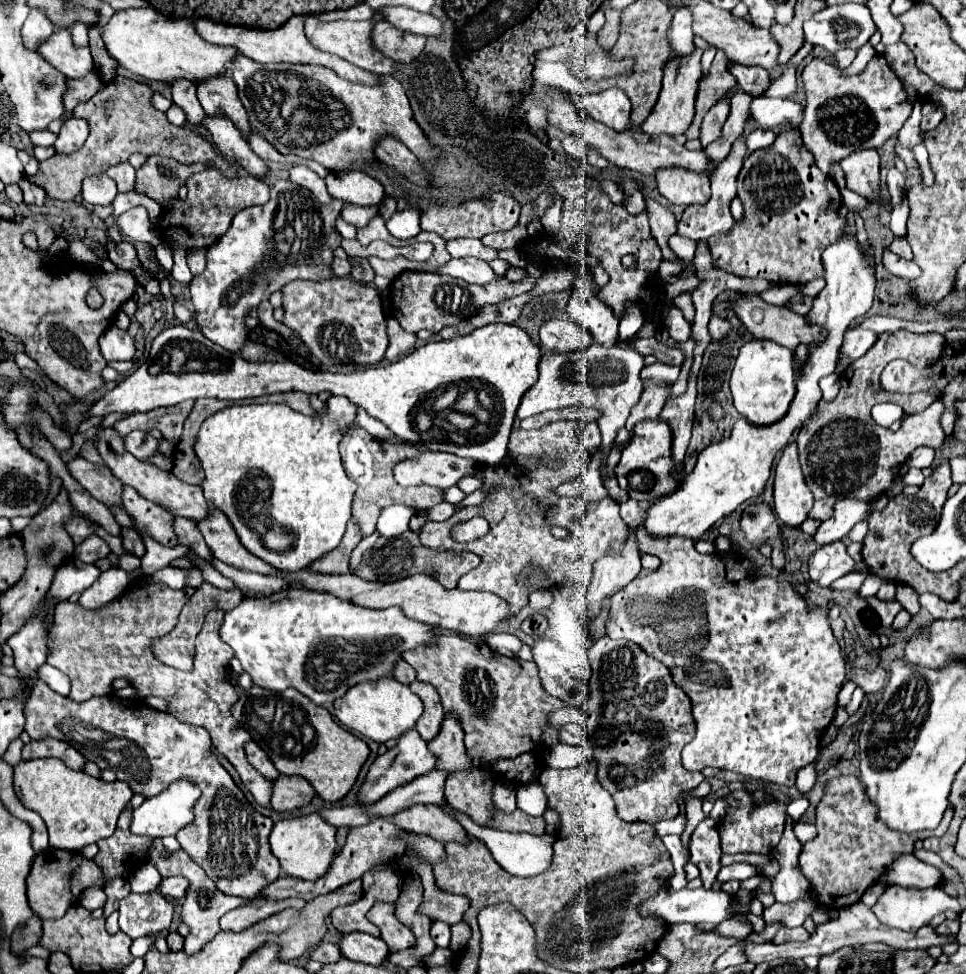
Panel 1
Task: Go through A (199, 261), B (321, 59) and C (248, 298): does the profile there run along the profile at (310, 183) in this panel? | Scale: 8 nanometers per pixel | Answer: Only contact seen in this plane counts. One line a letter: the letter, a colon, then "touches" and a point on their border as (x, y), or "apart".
A: apart
B: apart
C: touches (310, 191)

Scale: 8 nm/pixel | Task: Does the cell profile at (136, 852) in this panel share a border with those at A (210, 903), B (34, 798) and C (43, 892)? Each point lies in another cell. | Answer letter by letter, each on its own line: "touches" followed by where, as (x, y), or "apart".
A: touches (148, 848)
B: touches (108, 837)
C: touches (99, 870)

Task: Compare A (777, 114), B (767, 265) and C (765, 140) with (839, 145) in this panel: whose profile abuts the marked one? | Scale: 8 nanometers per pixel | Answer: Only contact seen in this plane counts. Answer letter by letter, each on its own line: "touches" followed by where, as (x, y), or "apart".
A: touches (802, 118)
B: touches (811, 152)
C: apart

